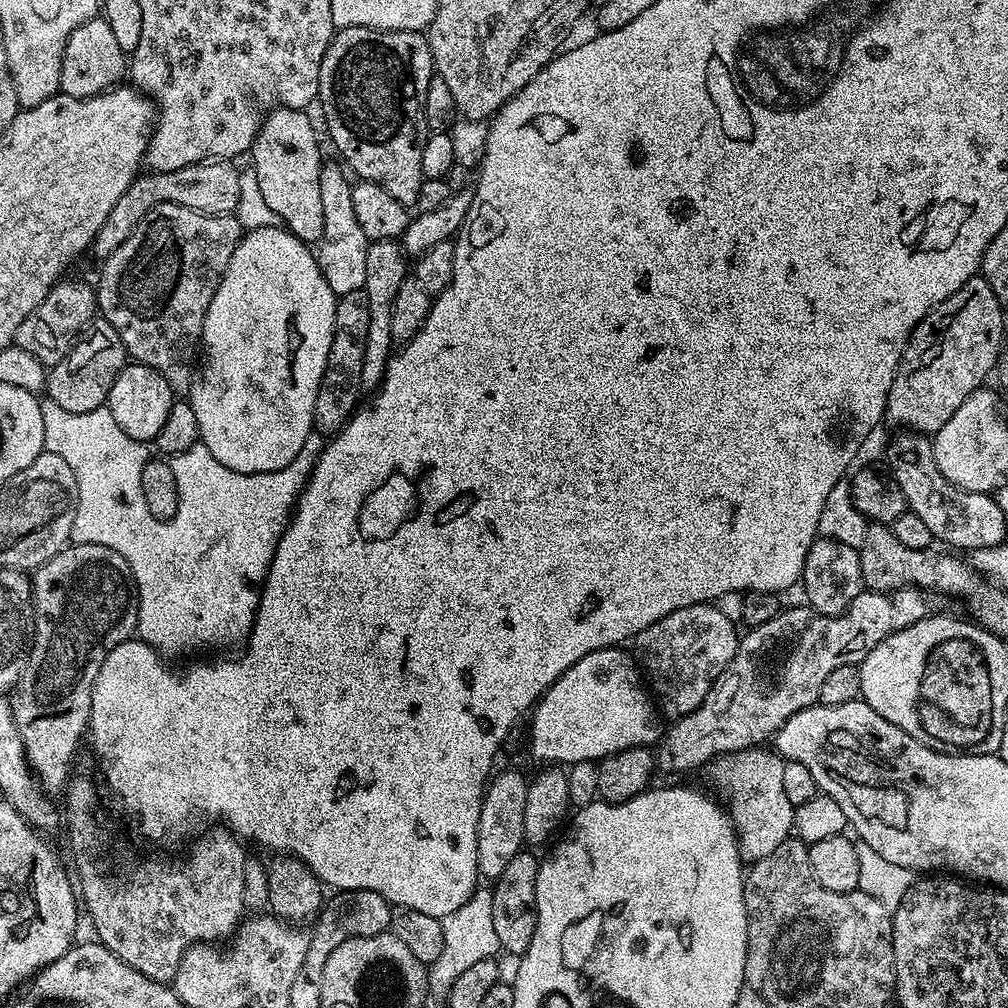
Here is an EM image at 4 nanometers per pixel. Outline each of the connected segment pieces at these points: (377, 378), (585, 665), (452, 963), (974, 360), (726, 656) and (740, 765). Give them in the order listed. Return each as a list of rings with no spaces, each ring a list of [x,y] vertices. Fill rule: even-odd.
[[[374,240],[366,250],[366,282],[362,291],[368,303],[368,329],[366,330],[366,354],[362,358],[360,387],[365,393],[375,393],[384,381],[388,361],[394,355],[394,341],[390,330],[390,314],[394,306],[394,294],[398,294],[404,280],[410,276],[410,260],[403,243],[395,240]]]
[[[623,647],[603,648],[586,654],[574,666],[570,666],[548,687],[531,709],[530,735],[526,748],[544,766],[571,766],[576,763],[598,762],[604,756],[618,750],[646,748],[655,745],[662,735],[661,713],[642,679],[637,661],[624,653]]]
[[[488,886],[477,887],[472,897],[466,902],[462,902],[462,906],[458,906],[458,910],[454,910],[454,914],[443,916],[440,925],[442,926],[444,945],[436,961],[427,969],[427,973],[429,985],[435,991],[437,988],[440,994],[444,994],[454,982],[454,978],[458,978],[458,974],[462,974],[462,970],[474,966],[474,962],[479,960],[495,957],[497,955],[495,952],[501,951],[498,934],[494,934],[492,888]]]
[[[980,274],[971,276],[961,288],[954,290],[954,294],[950,294],[950,298],[943,300],[937,308],[929,310],[922,318],[922,322],[919,326],[913,330],[912,337],[908,339],[908,345],[904,348],[900,365],[896,368],[896,377],[890,386],[888,401],[884,407],[884,420],[887,421],[887,423],[897,424],[897,429],[911,430],[925,434],[935,434],[939,428],[946,426],[946,422],[950,422],[950,414],[954,414],[954,410],[958,410],[958,406],[962,406],[962,402],[966,402],[966,398],[970,398],[970,394],[974,389],[981,387],[981,385],[987,381],[984,379],[986,379],[991,372],[993,375],[1000,358],[1000,349],[1005,347],[1006,344],[1006,340],[1004,340],[1004,312],[1006,312],[1005,305],[998,302],[994,290],[990,290],[990,282],[986,282],[983,275]]]
[[[715,603],[694,604],[658,618],[634,638],[635,655],[659,711],[669,721],[700,708],[722,670],[734,658],[738,631]],[[668,715],[668,716],[667,716]]]
[[[755,746],[739,752],[725,752],[717,755],[706,768],[724,791],[726,811],[736,828],[740,858],[744,862],[755,862],[766,858],[766,854],[774,854],[794,832],[794,805],[786,798],[786,789],[782,786],[786,761],[779,752],[766,749]]]

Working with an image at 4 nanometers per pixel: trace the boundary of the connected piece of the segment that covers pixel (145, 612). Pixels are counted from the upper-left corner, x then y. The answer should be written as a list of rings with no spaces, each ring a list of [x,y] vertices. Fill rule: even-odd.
[[[44,398],[40,400],[40,409],[42,410],[45,449],[58,454],[58,458],[62,458],[62,462],[66,462],[66,466],[70,466],[70,470],[74,470],[76,513],[74,514],[71,543],[106,546],[110,550],[122,554],[122,558],[126,558],[126,562],[134,574],[134,582],[138,590],[136,632],[139,639],[155,648],[165,658],[180,656],[183,652],[192,652],[195,648],[206,647],[207,644],[238,643],[237,645],[239,645],[241,642],[247,641],[248,634],[251,632],[253,624],[256,623],[256,607],[260,604],[260,589],[264,587],[264,580],[268,577],[268,567],[274,558],[274,550],[278,546],[284,527],[292,519],[296,501],[300,498],[300,491],[306,486],[308,476],[312,473],[312,467],[316,464],[320,453],[324,451],[325,437],[319,431],[312,431],[308,435],[306,447],[298,454],[298,458],[294,458],[294,462],[290,462],[290,466],[282,466],[282,470],[263,472],[262,474],[242,474],[238,470],[230,470],[230,466],[222,466],[222,462],[218,462],[218,458],[214,458],[214,454],[210,454],[210,450],[206,450],[206,446],[202,442],[195,444],[190,450],[171,457],[174,482],[178,482],[178,510],[169,520],[157,520],[154,514],[150,514],[150,510],[146,506],[146,498],[142,498],[142,470],[150,459],[149,445],[145,441],[130,438],[126,434],[126,430],[122,430],[122,426],[118,426],[118,422],[114,422],[114,414],[110,414],[107,407],[95,408],[86,414],[70,414],[70,410],[62,410],[62,406],[58,406],[58,402]]]

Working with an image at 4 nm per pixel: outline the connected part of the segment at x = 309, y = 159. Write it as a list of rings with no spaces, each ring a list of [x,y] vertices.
[[[276,106],[273,112],[263,117],[260,131],[256,134],[256,141],[252,143],[250,157],[252,156],[251,171],[258,178],[258,190],[262,190],[262,198],[266,198],[266,206],[270,206],[273,217],[288,231],[293,232],[305,244],[315,245],[322,238],[322,197],[318,191],[318,174],[322,157],[320,157],[320,144],[316,141],[316,128],[307,115],[307,111],[299,108],[286,108]]]

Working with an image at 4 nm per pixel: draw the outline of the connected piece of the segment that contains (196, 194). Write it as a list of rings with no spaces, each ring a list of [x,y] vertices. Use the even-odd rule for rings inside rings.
[[[210,160],[203,164],[182,166],[169,172],[149,171],[148,176],[137,175],[126,194],[118,198],[118,206],[110,210],[110,218],[102,222],[102,230],[98,230],[91,251],[97,252],[100,258],[108,257],[111,252],[118,250],[118,246],[122,246],[122,242],[126,242],[126,238],[130,238],[130,234],[138,226],[138,222],[142,222],[144,215],[160,204],[186,206],[190,210],[198,210],[211,216],[235,213],[238,206],[241,169],[235,168],[234,165],[235,163],[227,160]]]

